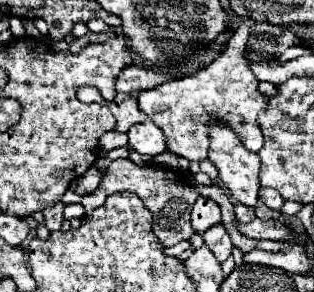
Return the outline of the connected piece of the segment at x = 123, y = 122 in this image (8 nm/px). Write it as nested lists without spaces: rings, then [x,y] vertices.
[[[119,92],[115,96],[115,100],[109,104],[109,110],[113,112],[113,116],[117,120],[117,124],[115,124],[117,132],[127,132],[133,124],[139,124],[139,122],[147,120],[147,116],[139,110],[137,100],[131,94]]]

